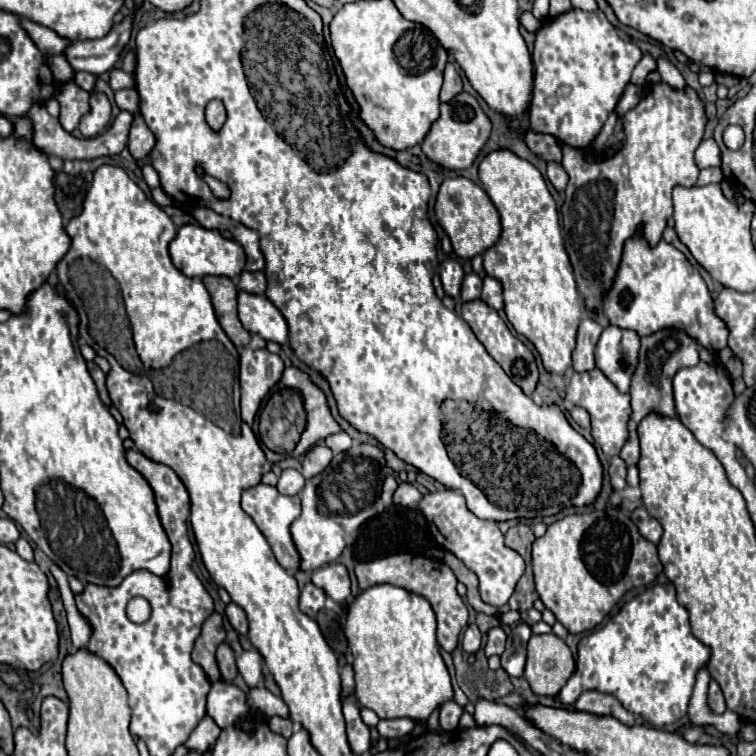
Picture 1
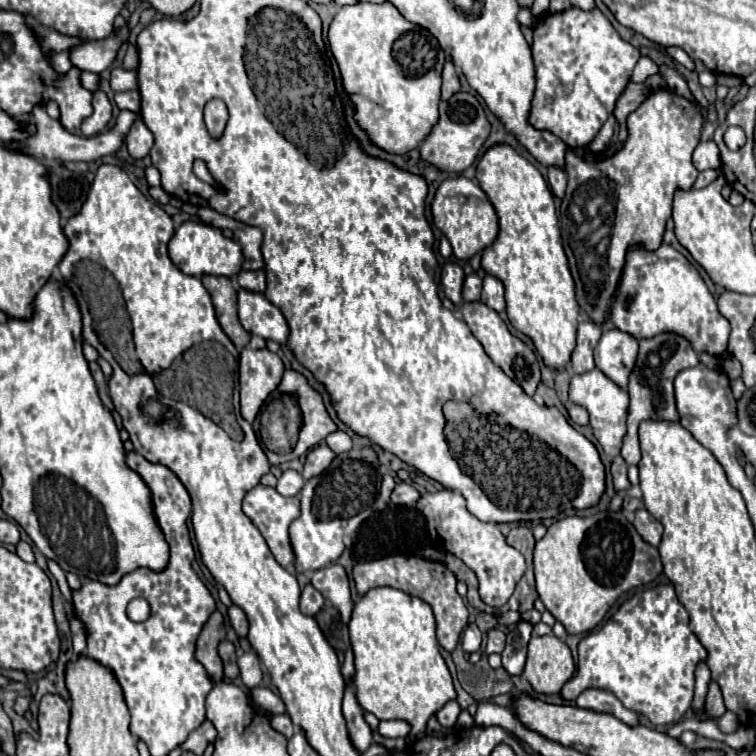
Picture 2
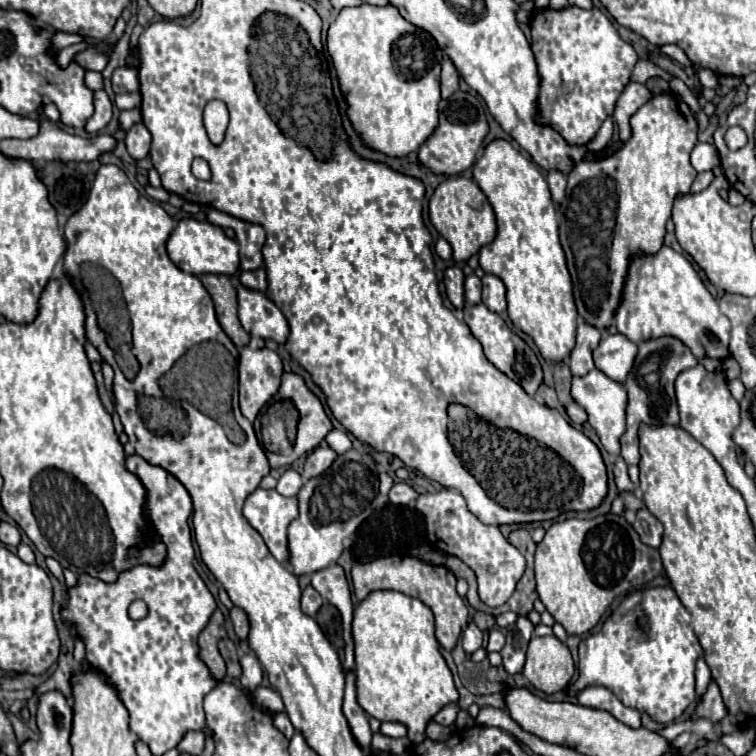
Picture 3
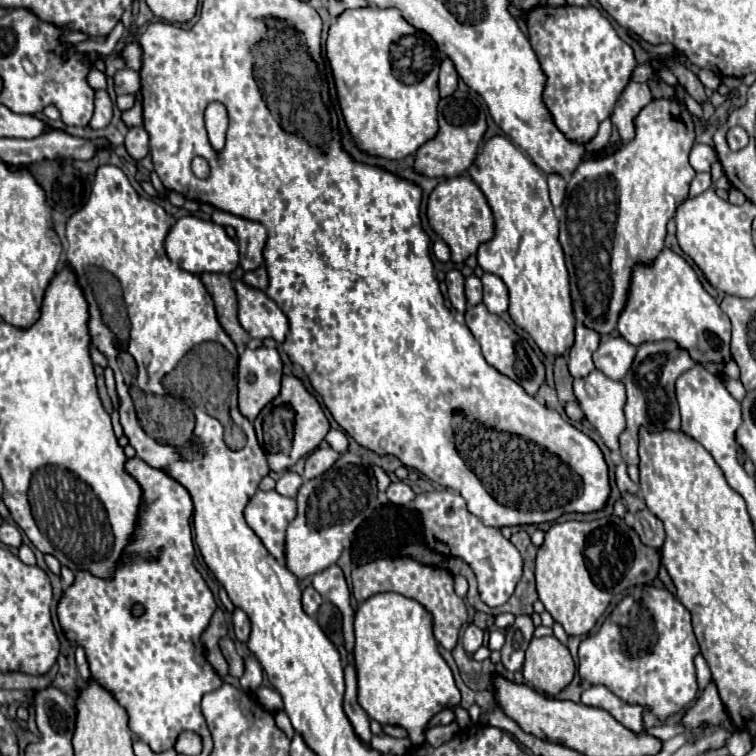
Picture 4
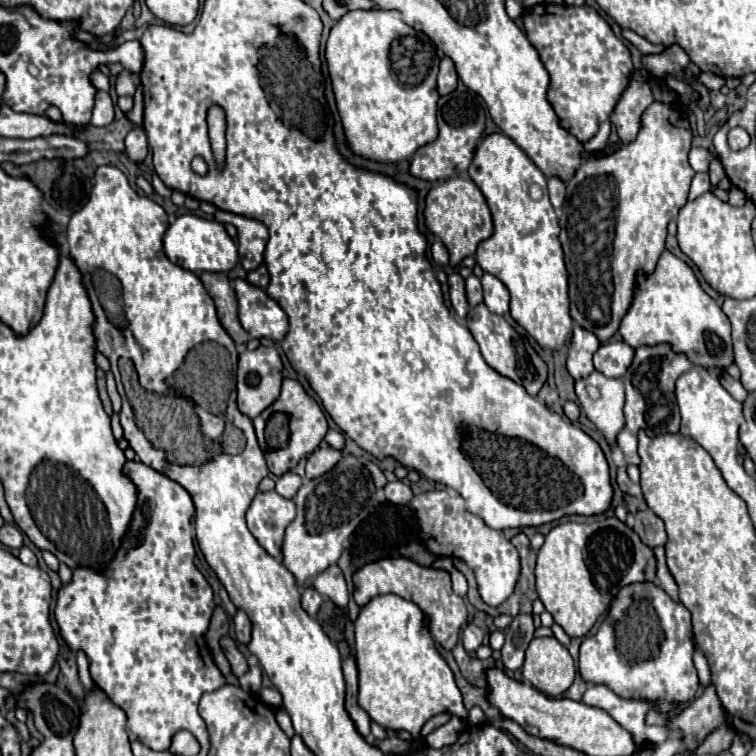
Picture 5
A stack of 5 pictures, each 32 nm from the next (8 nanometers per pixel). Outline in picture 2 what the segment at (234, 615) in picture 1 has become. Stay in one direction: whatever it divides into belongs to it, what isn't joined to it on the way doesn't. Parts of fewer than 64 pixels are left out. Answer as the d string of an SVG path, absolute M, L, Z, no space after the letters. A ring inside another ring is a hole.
M232 604L232 606L228 608L228 618L230 618L232 628L236 630L238 636L246 636L246 634L248 634L248 620L246 620L246 614L244 614L242 608L238 608L238 606Z

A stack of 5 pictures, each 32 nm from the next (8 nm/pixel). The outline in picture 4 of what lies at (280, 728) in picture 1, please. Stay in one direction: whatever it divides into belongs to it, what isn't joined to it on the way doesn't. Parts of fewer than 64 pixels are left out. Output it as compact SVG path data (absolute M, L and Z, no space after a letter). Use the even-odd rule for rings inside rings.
M284 710L276 712L276 714L274 714L274 720L276 720L276 726L278 726L278 728L288 736L288 738L292 738L292 736L294 736L294 728L292 728L290 718L288 718L288 714L286 714Z

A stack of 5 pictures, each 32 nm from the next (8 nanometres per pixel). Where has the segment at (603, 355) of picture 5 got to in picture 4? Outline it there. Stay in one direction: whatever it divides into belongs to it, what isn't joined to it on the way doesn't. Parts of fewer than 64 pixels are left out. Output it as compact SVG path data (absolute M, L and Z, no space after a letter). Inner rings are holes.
M604 336L594 354L594 364L608 378L622 380L630 370L634 356L636 348L630 342L624 342L624 338L620 336Z

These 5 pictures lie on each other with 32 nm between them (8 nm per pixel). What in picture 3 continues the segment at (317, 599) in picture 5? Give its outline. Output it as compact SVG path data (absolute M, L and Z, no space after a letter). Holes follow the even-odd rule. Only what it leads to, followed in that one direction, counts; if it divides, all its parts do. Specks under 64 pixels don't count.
M306 586L306 588L302 590L302 600L300 600L300 604L302 604L304 614L316 616L316 612L318 612L320 606L322 606L322 596L320 596L312 586Z

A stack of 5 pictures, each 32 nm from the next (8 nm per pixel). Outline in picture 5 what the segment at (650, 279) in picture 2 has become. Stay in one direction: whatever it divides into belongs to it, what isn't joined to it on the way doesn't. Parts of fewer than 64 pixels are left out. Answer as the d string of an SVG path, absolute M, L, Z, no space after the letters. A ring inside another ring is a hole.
M670 250L660 254L652 274L636 274L636 294L632 296L632 306L628 314L624 314L618 332L632 348L670 342L676 352L686 354L692 364L702 368L728 368L734 362L728 316L716 300L700 288L694 270Z

